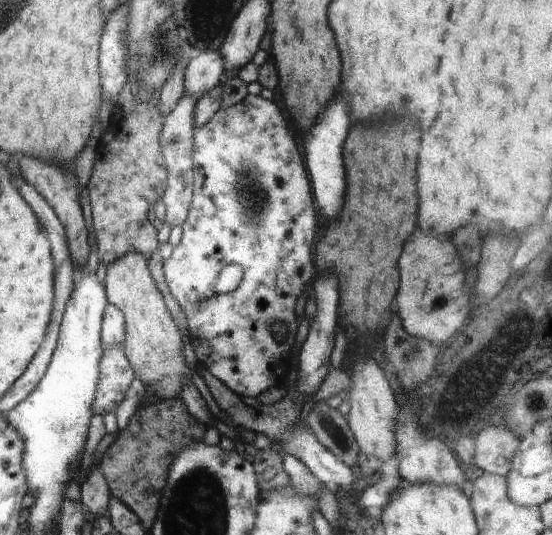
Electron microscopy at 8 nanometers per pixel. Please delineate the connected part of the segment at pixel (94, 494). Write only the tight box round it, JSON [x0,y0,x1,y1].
[81,468,112,515]

